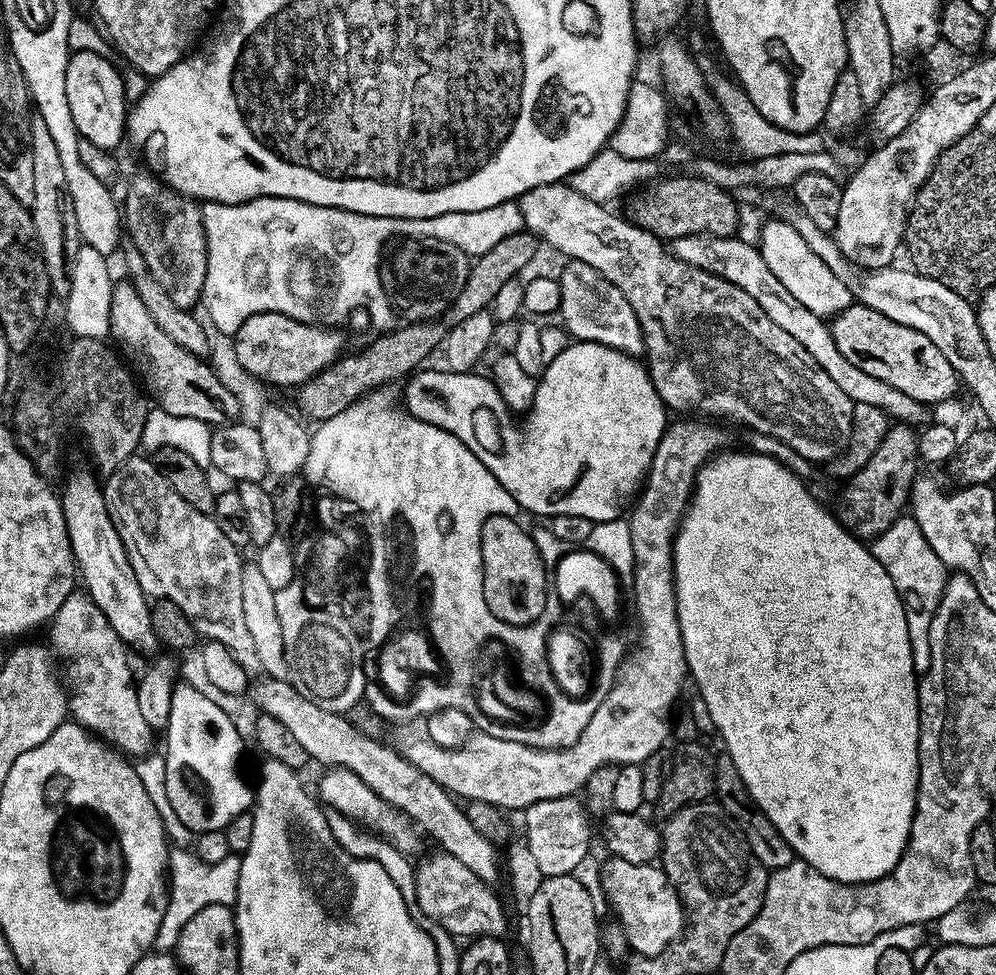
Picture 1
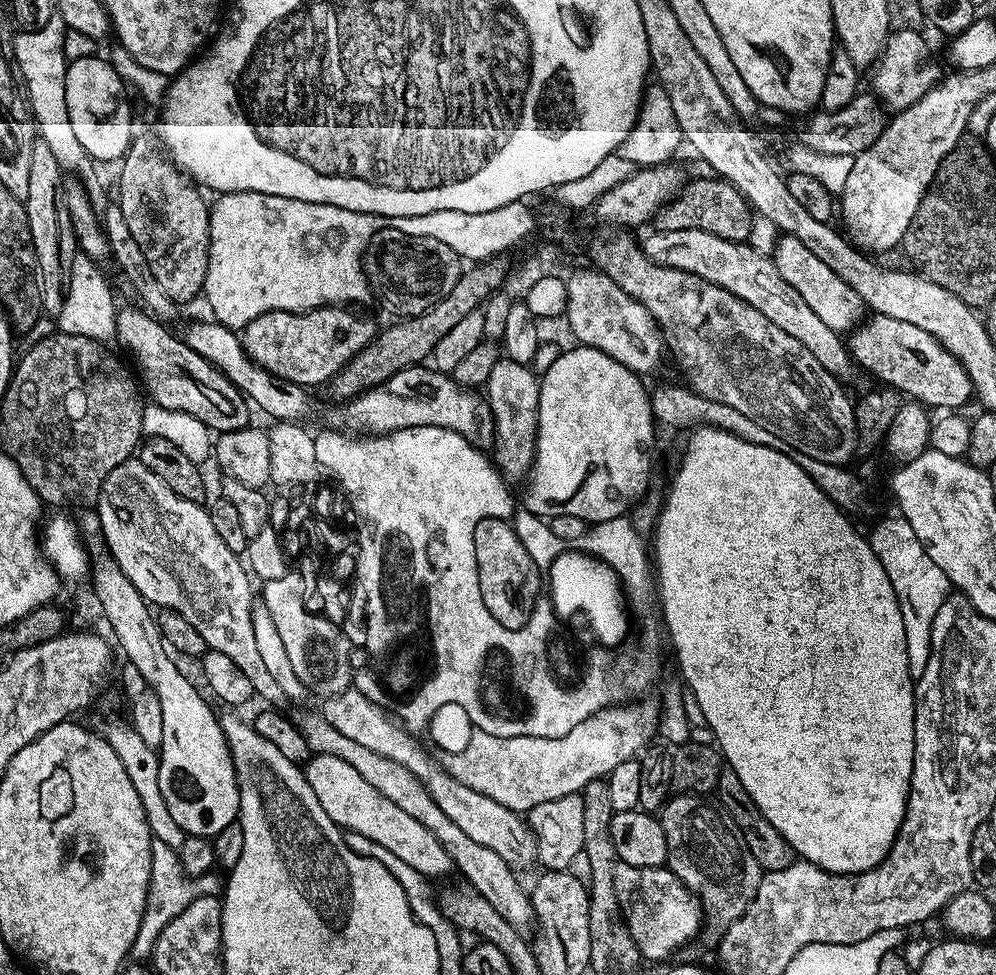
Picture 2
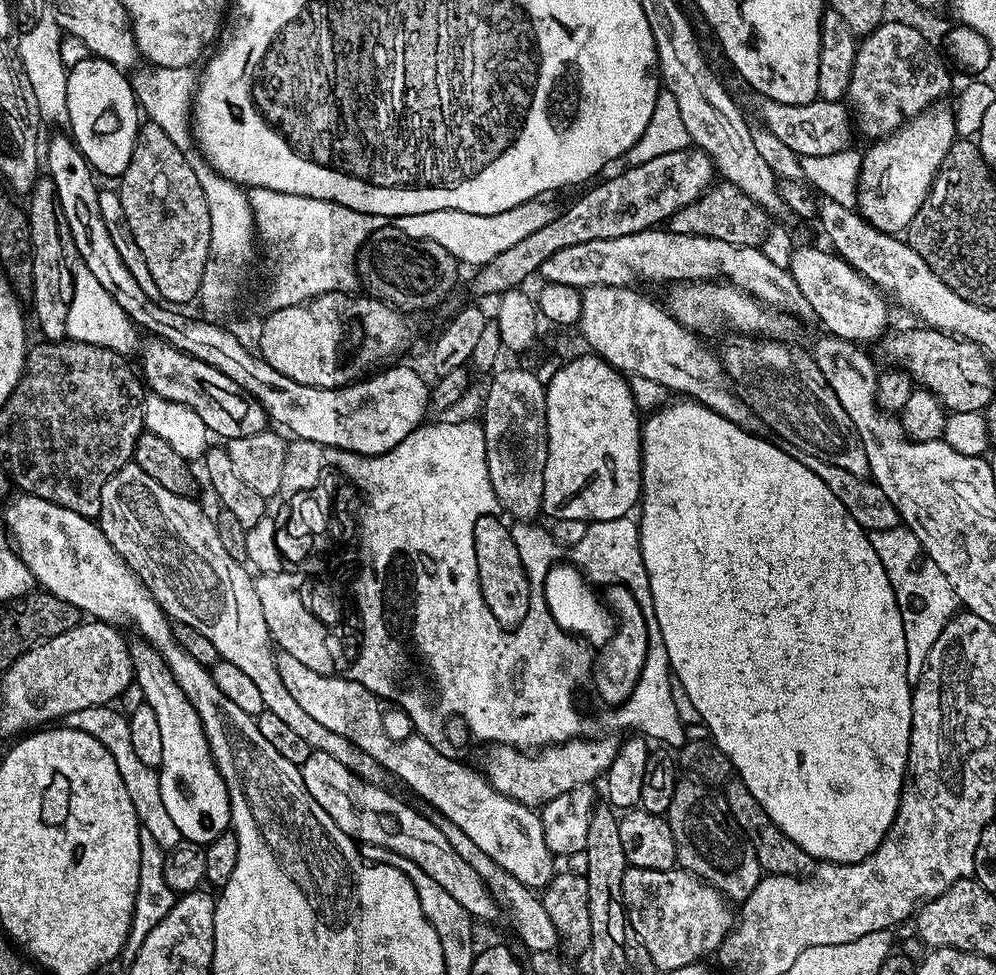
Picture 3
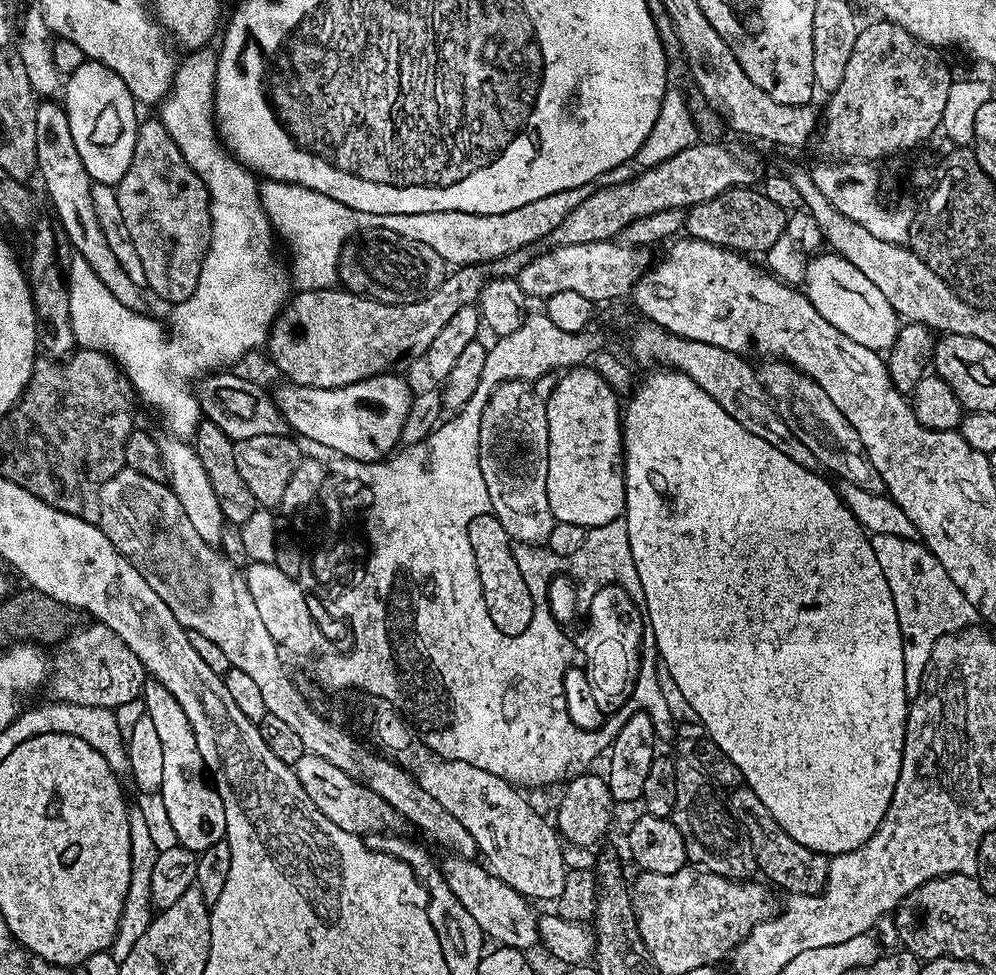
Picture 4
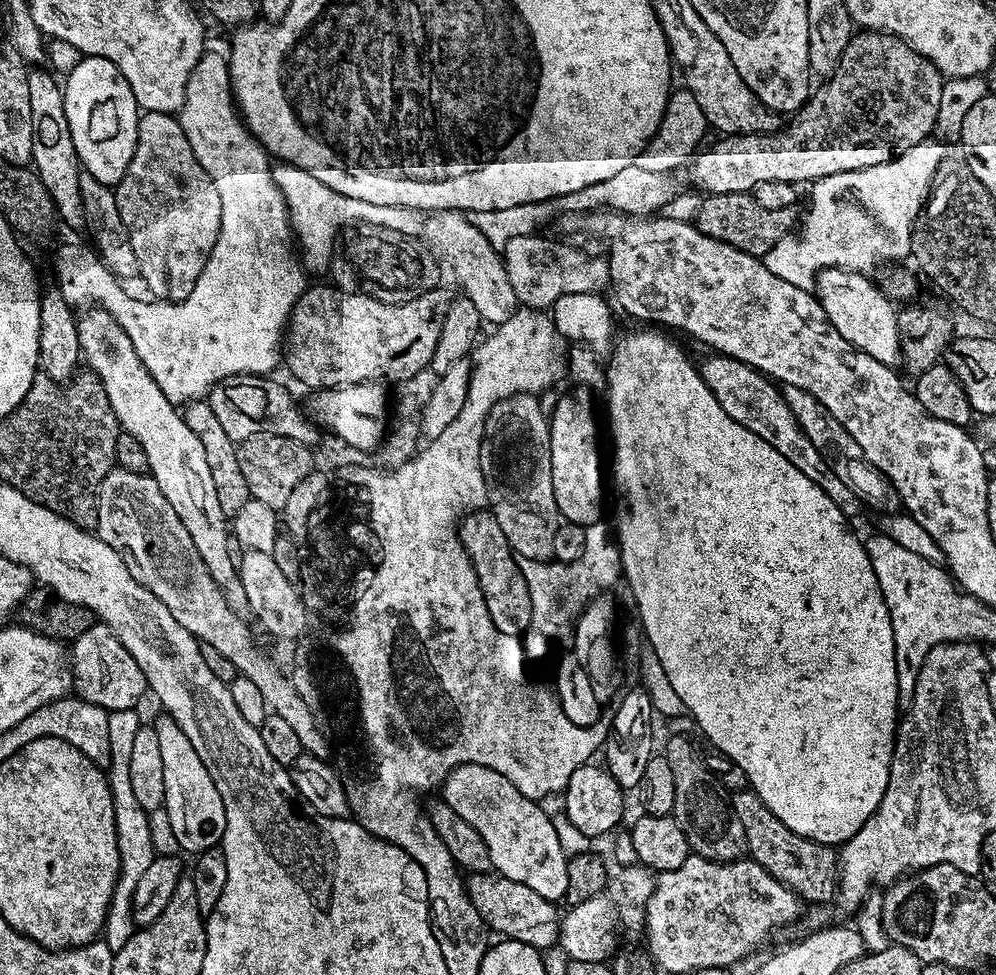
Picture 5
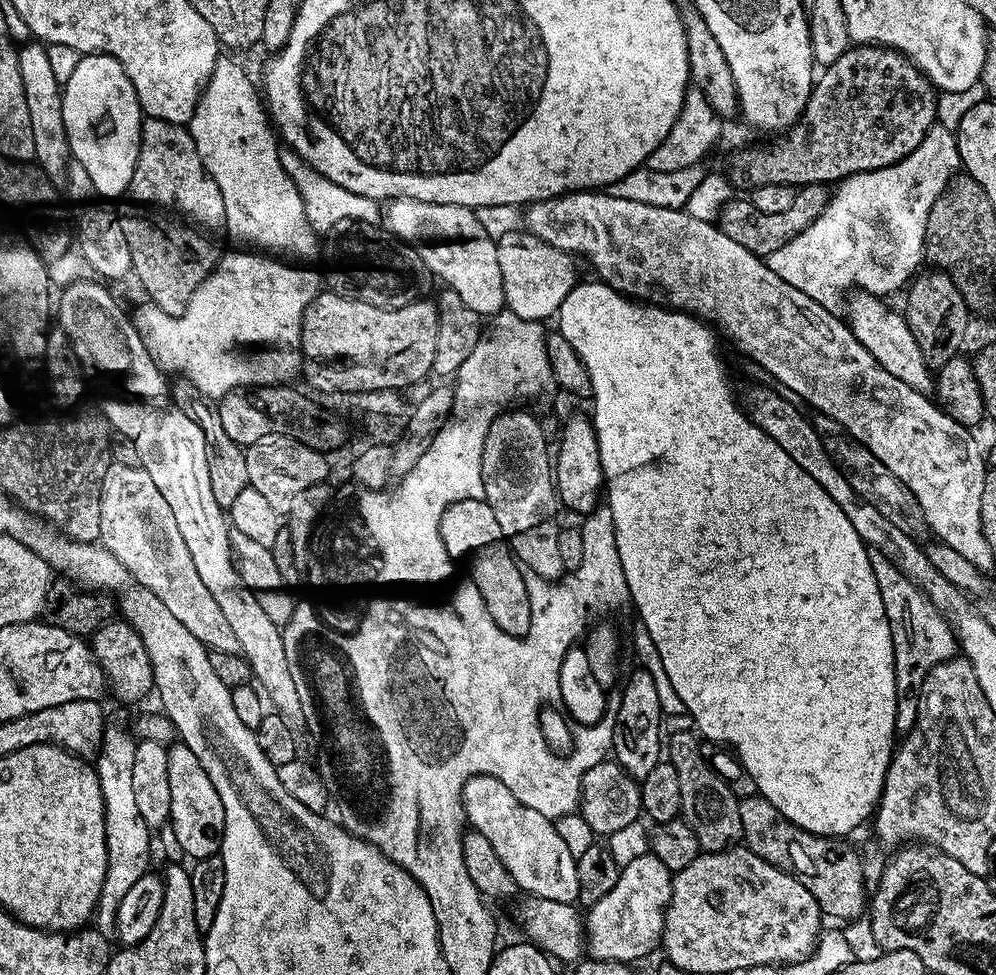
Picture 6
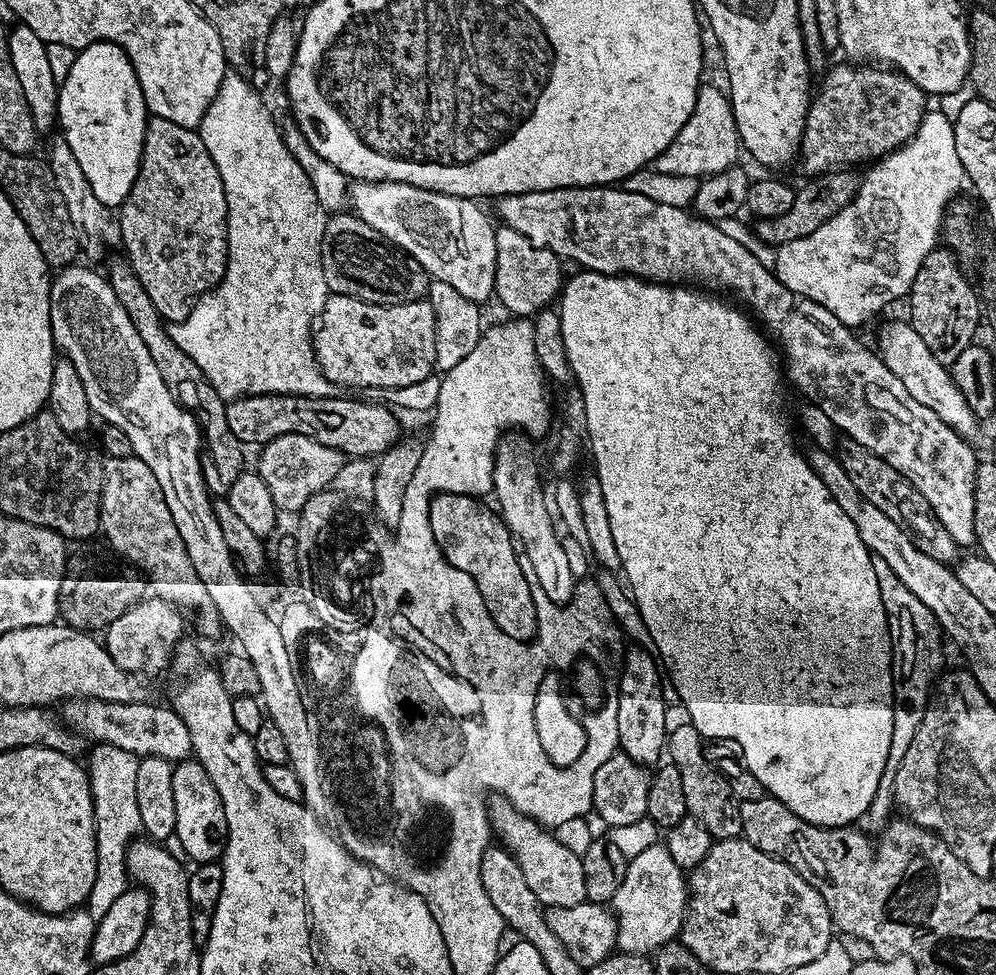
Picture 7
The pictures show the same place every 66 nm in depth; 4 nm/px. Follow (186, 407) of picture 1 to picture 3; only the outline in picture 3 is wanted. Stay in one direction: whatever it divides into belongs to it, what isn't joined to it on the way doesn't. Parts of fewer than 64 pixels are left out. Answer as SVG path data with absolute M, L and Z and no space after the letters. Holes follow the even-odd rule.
M148 338L140 356L140 364L144 367L143 383L155 395L190 406L190 410L194 410L198 418L202 418L209 433L216 435L217 432L218 435L224 436L225 441L246 438L269 427L270 421L263 406L249 392L244 392L238 382L226 378L226 374L214 370L214 366L188 356L173 344L167 344L165 340Z

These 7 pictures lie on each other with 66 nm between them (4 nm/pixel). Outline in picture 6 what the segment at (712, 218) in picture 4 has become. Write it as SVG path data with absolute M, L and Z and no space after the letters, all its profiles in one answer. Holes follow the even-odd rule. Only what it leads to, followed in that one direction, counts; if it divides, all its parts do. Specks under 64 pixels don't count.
M823 184L803 185L797 191L794 203L779 214L762 214L762 210L758 210L758 206L754 206L751 199L733 198L721 210L718 226L722 230L722 234L727 234L729 238L734 238L734 242L746 246L746 250L750 250L761 258L767 258L770 254L774 254L774 250L786 246L786 242L798 238L798 234L802 234L802 230L806 230L816 218L824 213L829 195L829 189Z

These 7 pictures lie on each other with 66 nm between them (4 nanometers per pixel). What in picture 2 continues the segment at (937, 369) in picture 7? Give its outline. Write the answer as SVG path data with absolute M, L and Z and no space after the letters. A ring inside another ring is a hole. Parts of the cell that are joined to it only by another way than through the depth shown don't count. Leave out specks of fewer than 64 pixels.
M781 235L776 242L774 261L782 278L798 290L803 301L822 318L822 322L826 322L826 326L830 326L838 334L847 333L856 327L856 315L865 307L862 298L846 282L838 278L821 259L816 258L806 246L802 246L798 238Z

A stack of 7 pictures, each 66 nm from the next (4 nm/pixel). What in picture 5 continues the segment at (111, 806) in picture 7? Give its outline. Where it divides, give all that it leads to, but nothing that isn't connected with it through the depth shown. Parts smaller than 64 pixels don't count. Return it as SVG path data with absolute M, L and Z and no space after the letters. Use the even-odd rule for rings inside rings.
M136 708L108 713L110 718L110 754L112 757L106 766L106 775L114 802L114 822L116 823L118 854L120 855L120 877L108 907L108 920L104 924L102 938L110 945L113 953L122 950L122 946L126 946L128 937L134 931L132 923L134 890L138 886L138 878L142 878L142 873L150 867L150 862L157 856L150 838L150 826L148 825L150 813L138 803L138 798L135 796L130 783L130 753L134 747L134 737L138 735L138 730L142 727L142 720L140 720L138 713L139 711Z

